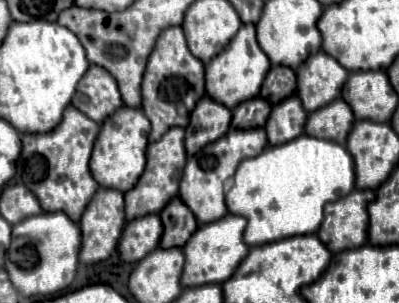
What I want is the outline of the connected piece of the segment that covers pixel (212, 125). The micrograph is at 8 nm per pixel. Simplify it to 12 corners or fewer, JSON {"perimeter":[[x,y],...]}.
{"perimeter":[[201,98],[185,128],[187,156],[221,138],[231,110]]}

